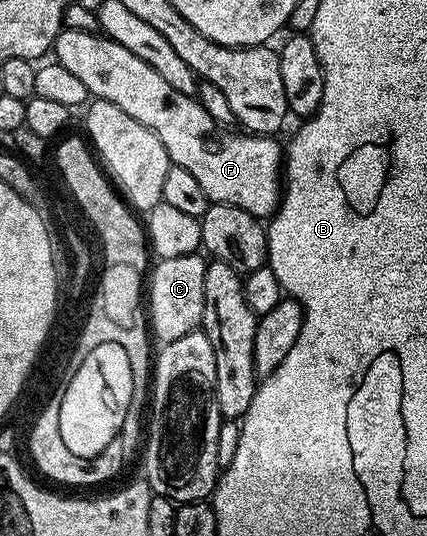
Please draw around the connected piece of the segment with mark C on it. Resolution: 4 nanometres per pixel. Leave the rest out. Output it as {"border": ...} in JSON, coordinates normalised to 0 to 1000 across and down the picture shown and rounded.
{"border":[[[459,472],[382,481],[365,493],[370,496],[358,504],[358,521],[344,526],[344,601],[356,629],[384,642],[419,634],[419,627],[438,627],[471,608],[471,591],[480,580],[475,515],[485,489],[468,472]]]}

